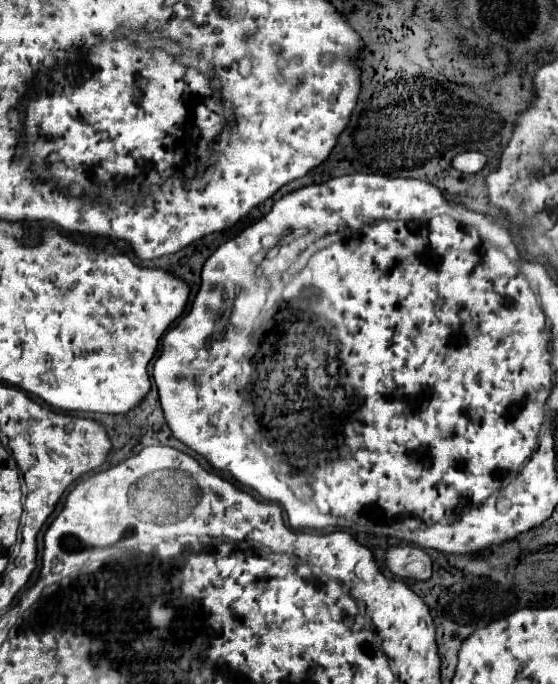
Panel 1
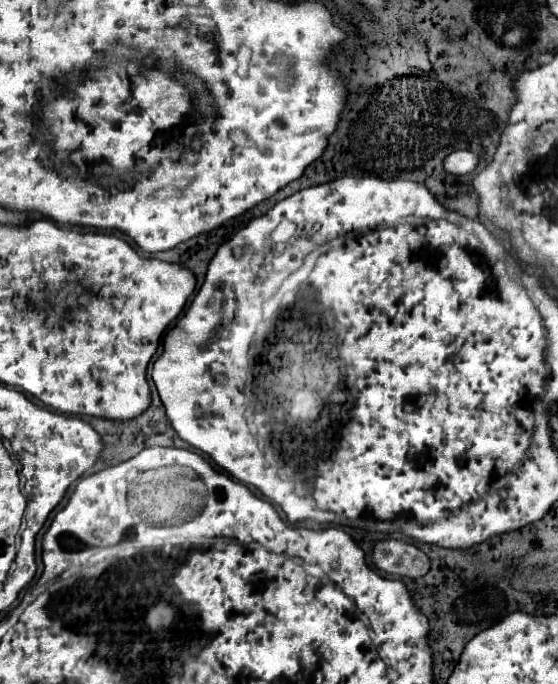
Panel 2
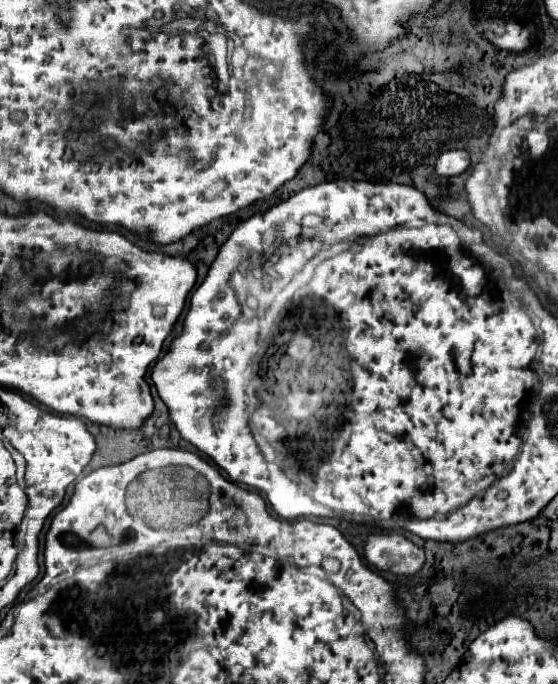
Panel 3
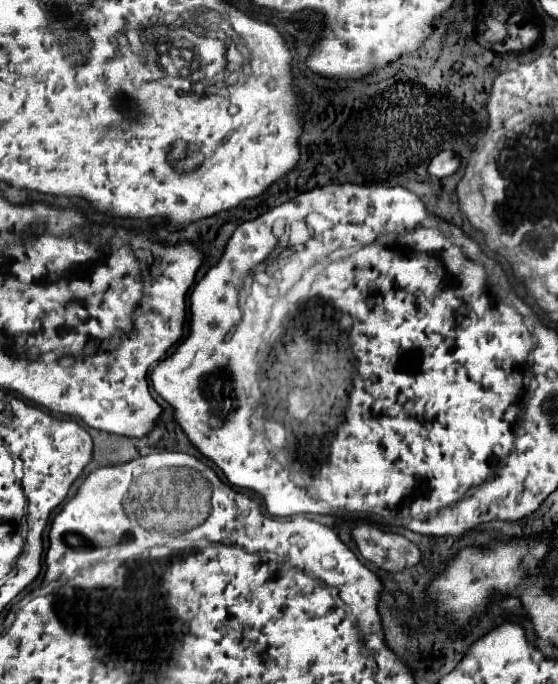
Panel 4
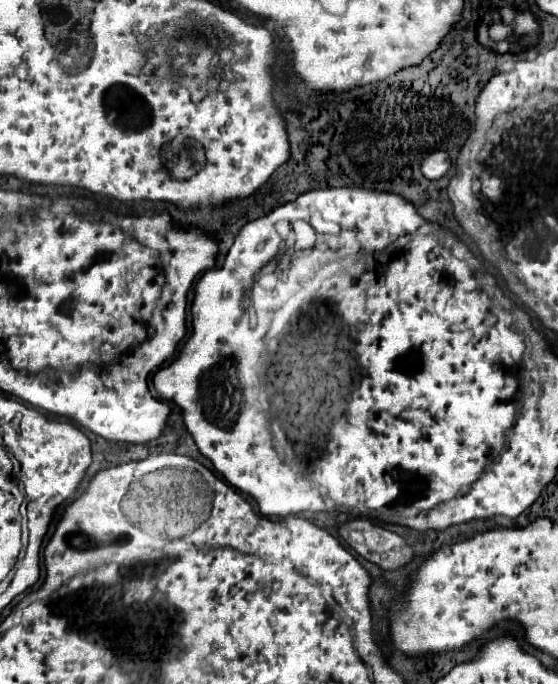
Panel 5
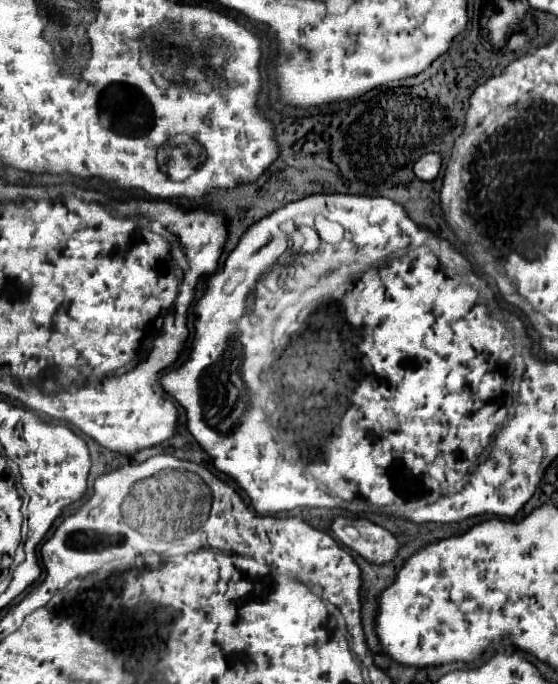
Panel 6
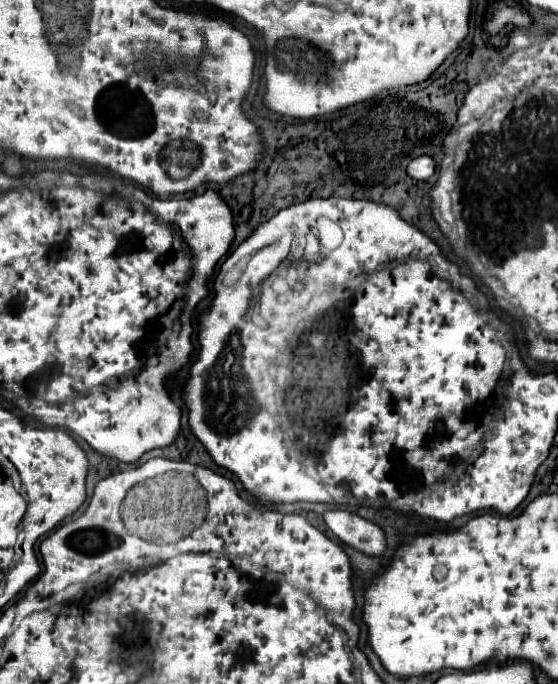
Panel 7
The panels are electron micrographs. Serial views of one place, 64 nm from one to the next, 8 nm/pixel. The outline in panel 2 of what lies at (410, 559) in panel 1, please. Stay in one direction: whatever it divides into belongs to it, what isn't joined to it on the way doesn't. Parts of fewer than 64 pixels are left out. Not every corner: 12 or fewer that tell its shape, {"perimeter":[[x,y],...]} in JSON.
{"perimeter":[[400,538],[372,548],[372,562],[388,574],[420,578],[428,556]]}

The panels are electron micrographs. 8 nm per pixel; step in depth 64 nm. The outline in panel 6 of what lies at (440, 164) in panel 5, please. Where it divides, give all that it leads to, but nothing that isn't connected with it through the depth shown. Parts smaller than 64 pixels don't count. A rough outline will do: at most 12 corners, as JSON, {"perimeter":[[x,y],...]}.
{"perimeter":[[440,154],[416,160],[420,180],[434,180],[440,172]]}

